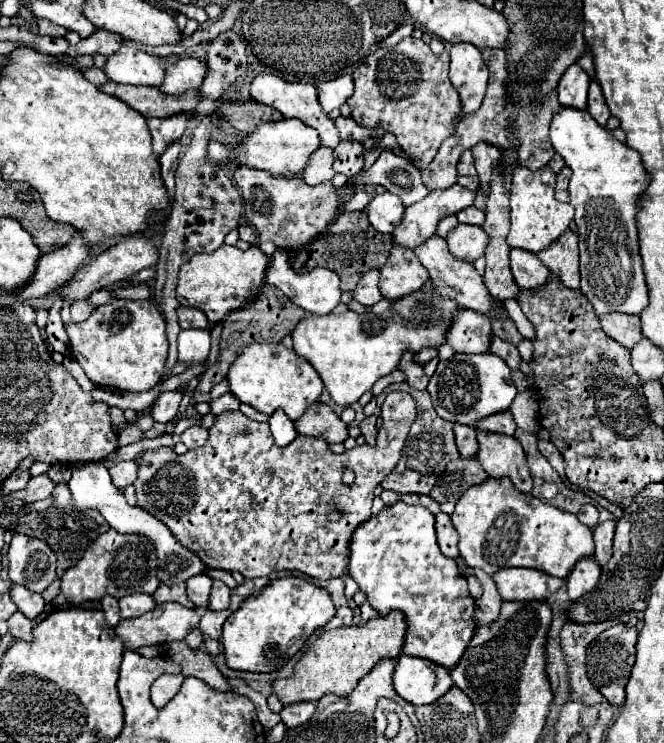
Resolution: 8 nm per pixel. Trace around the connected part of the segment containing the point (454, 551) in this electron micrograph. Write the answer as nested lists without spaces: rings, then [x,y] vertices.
[[[440,512],[436,514],[436,534],[438,534],[438,544],[444,556],[452,560],[460,560],[460,550],[458,550],[458,532],[454,530],[450,516]]]

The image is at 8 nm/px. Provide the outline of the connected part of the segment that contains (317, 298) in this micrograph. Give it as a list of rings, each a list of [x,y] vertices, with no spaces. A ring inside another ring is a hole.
[[[276,250],[270,258],[270,266],[266,270],[266,282],[268,284],[274,284],[276,288],[280,288],[288,298],[294,300],[294,304],[298,304],[300,308],[304,308],[306,312],[312,312],[312,314],[330,314],[338,304],[340,304],[340,296],[342,296],[342,290],[340,290],[340,276],[328,268],[316,268],[312,272],[306,272],[306,274],[296,274],[292,270],[288,262],[288,254],[284,250]]]

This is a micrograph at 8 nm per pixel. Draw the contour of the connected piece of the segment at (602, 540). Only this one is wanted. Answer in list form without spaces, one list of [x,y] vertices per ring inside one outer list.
[[[608,520],[608,522],[602,522],[594,528],[594,542],[596,542],[596,554],[594,554],[594,560],[604,566],[610,558],[612,558],[612,540],[614,540],[614,528],[616,528],[616,522],[614,520]]]

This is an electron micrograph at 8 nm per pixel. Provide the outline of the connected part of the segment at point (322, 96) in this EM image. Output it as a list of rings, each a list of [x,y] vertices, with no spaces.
[[[344,74],[336,80],[318,84],[318,100],[324,112],[330,112],[334,108],[340,108],[354,92],[354,80],[352,76]]]

